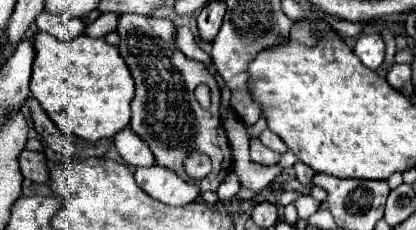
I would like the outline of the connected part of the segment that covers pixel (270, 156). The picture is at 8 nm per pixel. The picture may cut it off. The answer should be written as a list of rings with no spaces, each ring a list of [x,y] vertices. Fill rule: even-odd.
[[[251,139],[251,161],[259,163],[259,165],[275,165],[279,161],[279,153],[267,149],[265,145],[261,145],[259,139]]]

